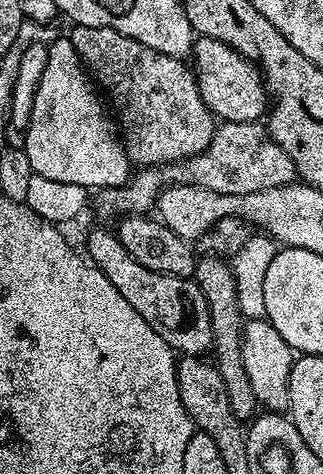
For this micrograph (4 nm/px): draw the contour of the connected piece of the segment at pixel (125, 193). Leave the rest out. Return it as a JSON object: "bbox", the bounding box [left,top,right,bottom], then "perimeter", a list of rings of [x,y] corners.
{"bbox":[97,121,297,219],"perimeter":[[[260,121],[255,122],[221,122],[213,131],[213,139],[207,143],[205,150],[198,154],[192,154],[189,158],[183,158],[163,166],[147,166],[138,169],[132,175],[131,181],[123,186],[112,186],[110,190],[101,190],[97,198],[97,214],[101,218],[120,219],[126,214],[145,214],[156,203],[157,195],[166,186],[180,184],[182,186],[198,186],[207,188],[211,192],[223,192],[224,194],[246,194],[247,192],[263,192],[267,188],[279,188],[280,186],[294,185],[297,178],[295,164],[291,164],[291,156],[275,144],[275,140],[269,137],[269,131]]]}

